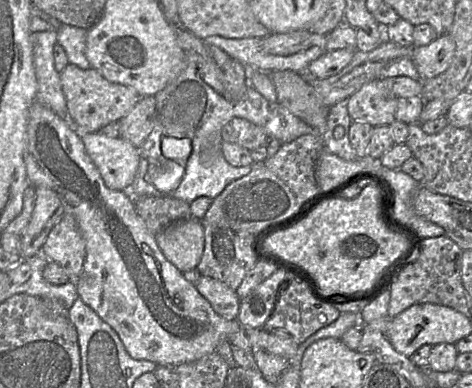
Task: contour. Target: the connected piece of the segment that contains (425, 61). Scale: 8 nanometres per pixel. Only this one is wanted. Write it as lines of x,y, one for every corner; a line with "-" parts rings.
445,33
427,45
414,47
411,60
420,78
426,80
443,73
450,66
454,52
455,42

